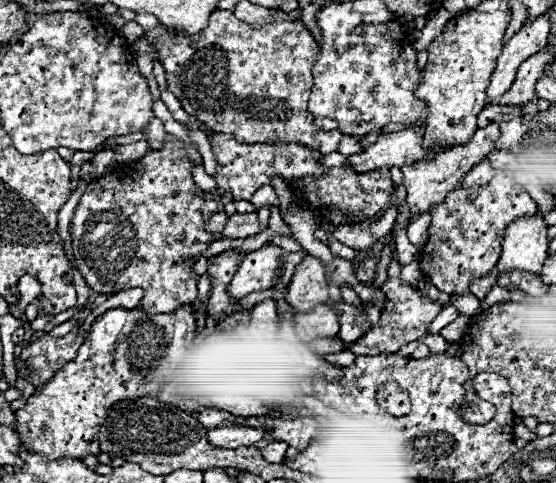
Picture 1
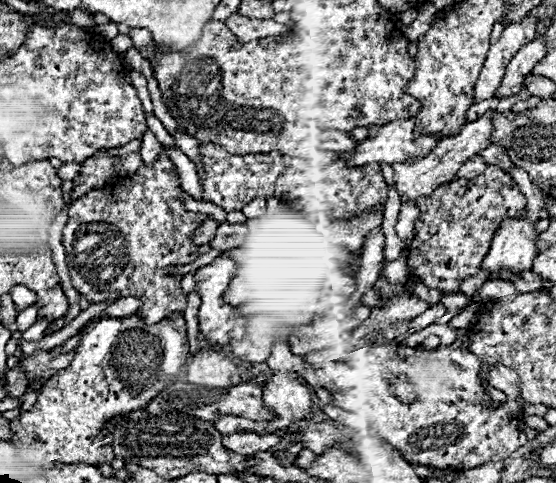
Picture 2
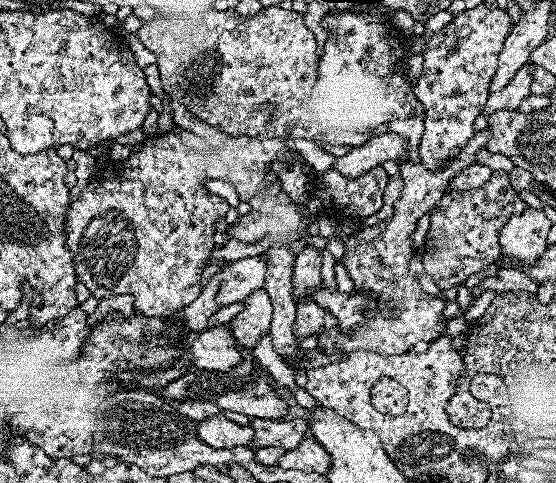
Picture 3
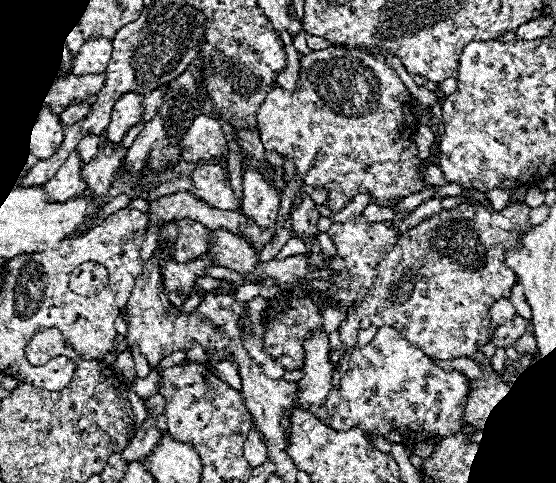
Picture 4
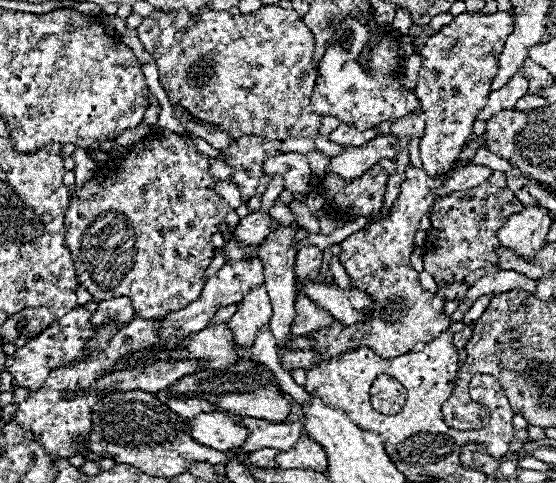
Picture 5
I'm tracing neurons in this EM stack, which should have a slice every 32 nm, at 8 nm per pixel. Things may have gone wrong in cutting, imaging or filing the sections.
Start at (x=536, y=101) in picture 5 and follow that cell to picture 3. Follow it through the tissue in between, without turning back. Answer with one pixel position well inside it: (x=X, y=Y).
(x=532, y=104)

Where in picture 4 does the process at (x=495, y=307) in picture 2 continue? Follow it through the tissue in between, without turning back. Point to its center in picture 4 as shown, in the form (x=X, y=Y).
(x=49, y=444)

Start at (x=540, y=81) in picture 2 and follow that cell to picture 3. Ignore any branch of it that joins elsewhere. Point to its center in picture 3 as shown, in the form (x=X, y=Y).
(x=544, y=84)

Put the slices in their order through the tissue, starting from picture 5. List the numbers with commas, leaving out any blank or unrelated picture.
5, 3, 4, 1, 2

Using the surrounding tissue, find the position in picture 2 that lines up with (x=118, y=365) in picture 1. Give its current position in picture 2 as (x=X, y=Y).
(x=109, y=376)

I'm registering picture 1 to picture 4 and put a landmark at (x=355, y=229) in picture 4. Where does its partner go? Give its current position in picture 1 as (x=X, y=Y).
(x=235, y=177)

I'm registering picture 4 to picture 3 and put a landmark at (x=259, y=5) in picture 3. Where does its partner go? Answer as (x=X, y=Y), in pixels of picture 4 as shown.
(x=501, y=323)

